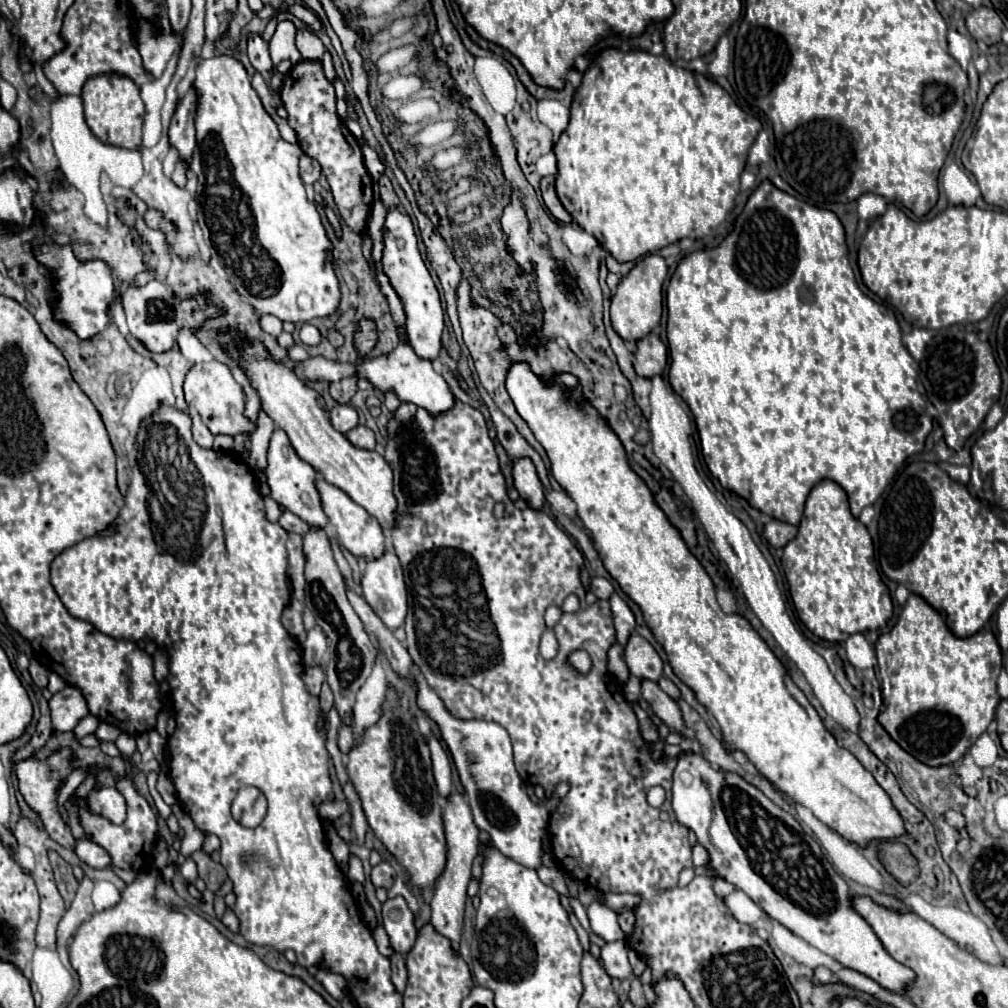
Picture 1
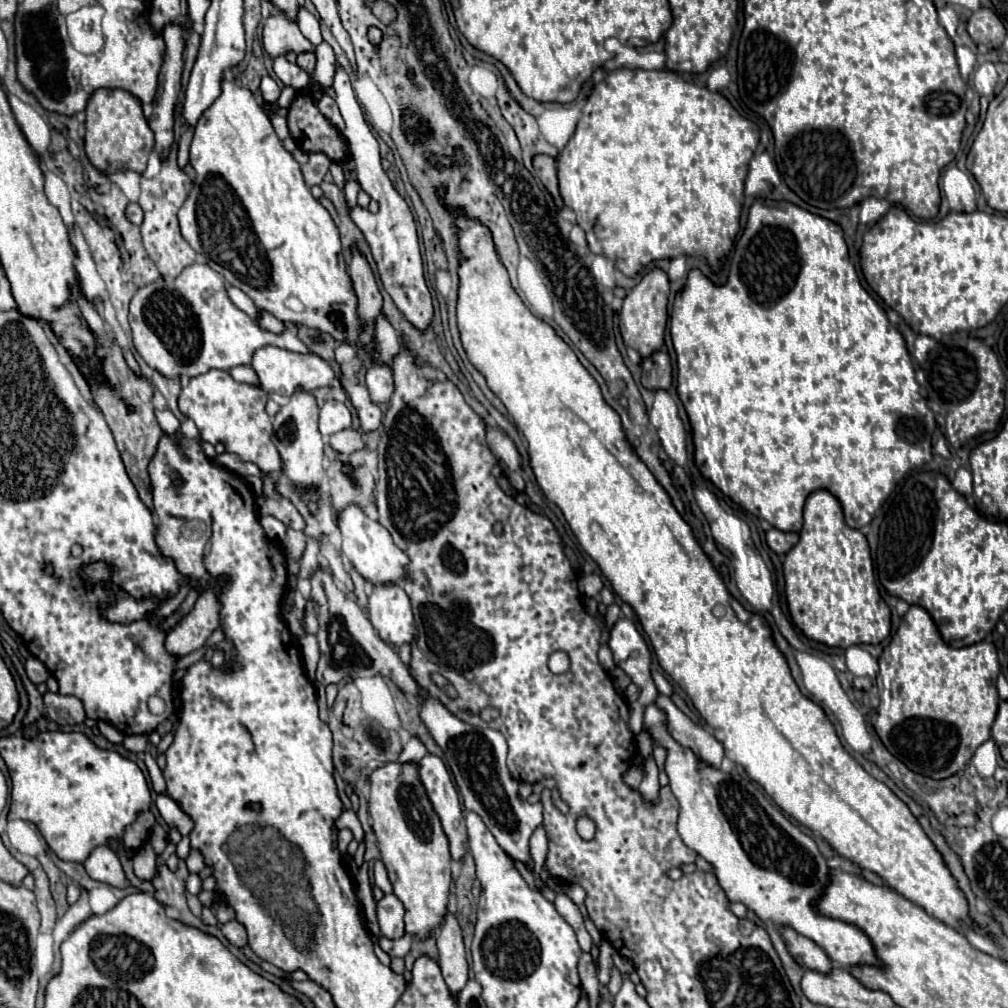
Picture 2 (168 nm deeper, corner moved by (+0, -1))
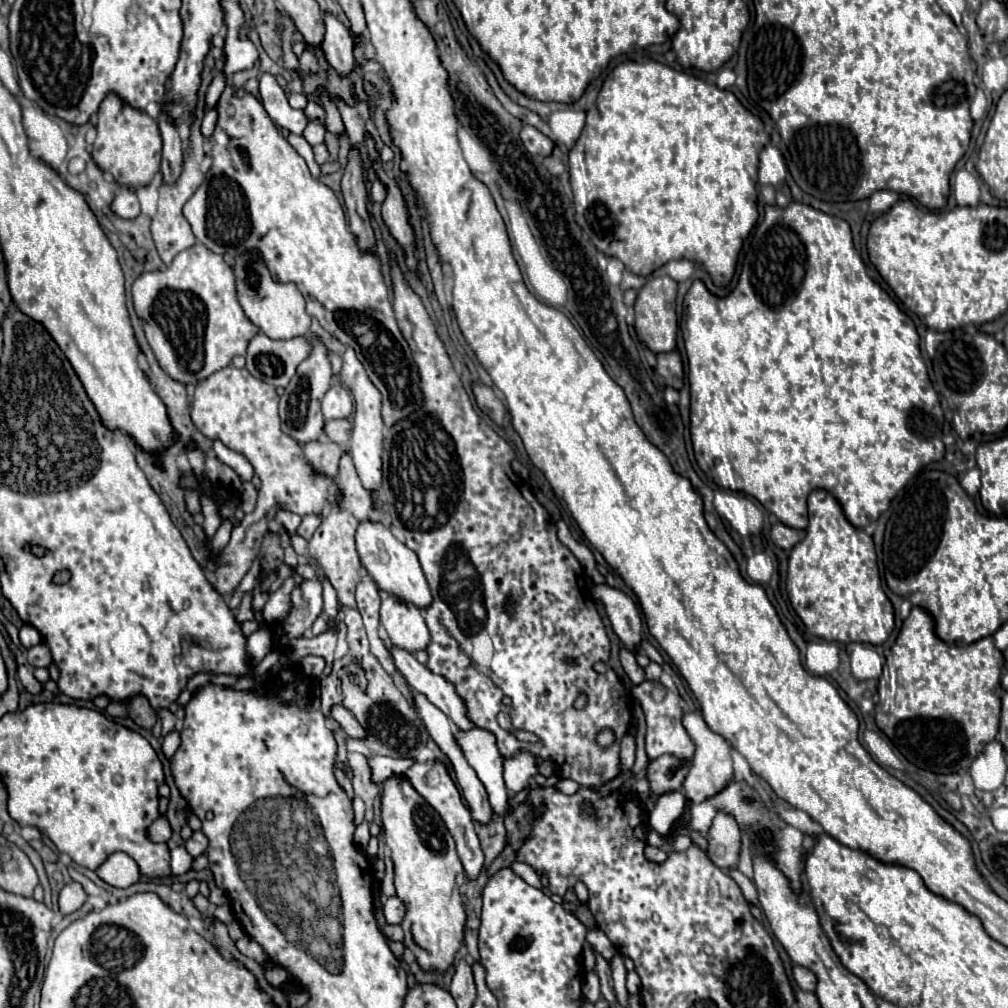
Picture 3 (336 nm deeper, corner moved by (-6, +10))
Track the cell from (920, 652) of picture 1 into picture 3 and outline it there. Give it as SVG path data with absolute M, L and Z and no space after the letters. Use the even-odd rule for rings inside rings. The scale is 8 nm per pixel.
M913 606L911 608L911 614L909 618L903 622L903 628L895 640L891 648L891 654L886 658L886 662L883 666L883 672L878 679L877 693L878 702L875 704L875 721L876 725L887 734L887 738L893 742L893 746L909 760L913 762L915 766L923 768L923 770L929 770L929 772L937 772L937 774L951 774L951 772L957 772L957 770L967 770L969 764L975 760L975 756L981 752L981 748L985 748L985 744L989 744L989 740L995 740L997 736L997 730L999 730L999 714L1001 714L1001 666L1003 666L1003 654L995 648L993 644L993 638L987 636L987 638L981 638L973 644L967 644L967 646L955 646L955 644L947 644L943 642L937 634L935 634L935 622L931 618L931 614L919 606Z

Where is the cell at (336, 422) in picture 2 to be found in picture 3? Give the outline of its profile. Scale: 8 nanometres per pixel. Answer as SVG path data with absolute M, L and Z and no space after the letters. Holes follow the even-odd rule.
M341 384L331 386L329 392L325 394L325 398L321 400L321 410L323 410L325 420L349 418L353 412L353 400L351 400L349 390Z

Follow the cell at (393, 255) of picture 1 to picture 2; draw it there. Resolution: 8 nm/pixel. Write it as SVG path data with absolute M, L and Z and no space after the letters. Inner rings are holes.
M337 65L335 75L333 75L333 89L335 89L335 101L339 105L339 111L345 119L345 143L347 149L351 153L351 157L357 163L357 181L361 185L361 189L379 203L379 211L371 213L366 208L355 206L350 208L349 214L357 227L363 231L373 259L377 261L377 269L381 273L381 281L385 285L385 291L393 297L395 305L405 313L405 317L417 327L417 329L427 329L431 319L433 319L433 303L431 303L431 293L427 289L425 283L425 275L423 275L423 261L421 261L421 253L419 253L419 239L417 239L417 229L415 229L415 221L411 215L409 205L405 203L405 199L395 191L393 183L389 181L387 173L381 167L381 157L379 157L379 145L377 139L373 137L361 105L355 99L353 87L349 83L349 75L345 73L345 69L341 65Z

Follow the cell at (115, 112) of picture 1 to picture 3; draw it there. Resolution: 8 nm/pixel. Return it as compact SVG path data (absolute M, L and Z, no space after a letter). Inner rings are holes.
M111 92L99 106L97 112L97 138L91 152L95 164L111 172L119 184L127 186L141 186L149 184L159 170L161 162L161 132L157 122L147 116L143 110L133 108L115 92Z

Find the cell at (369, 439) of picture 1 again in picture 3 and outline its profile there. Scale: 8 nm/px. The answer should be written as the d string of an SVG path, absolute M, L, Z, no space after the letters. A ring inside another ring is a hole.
M329 420L329 422L325 422L325 434L327 434L327 438L331 442L339 444L339 446L349 444L351 430L353 430L353 424L349 420Z

